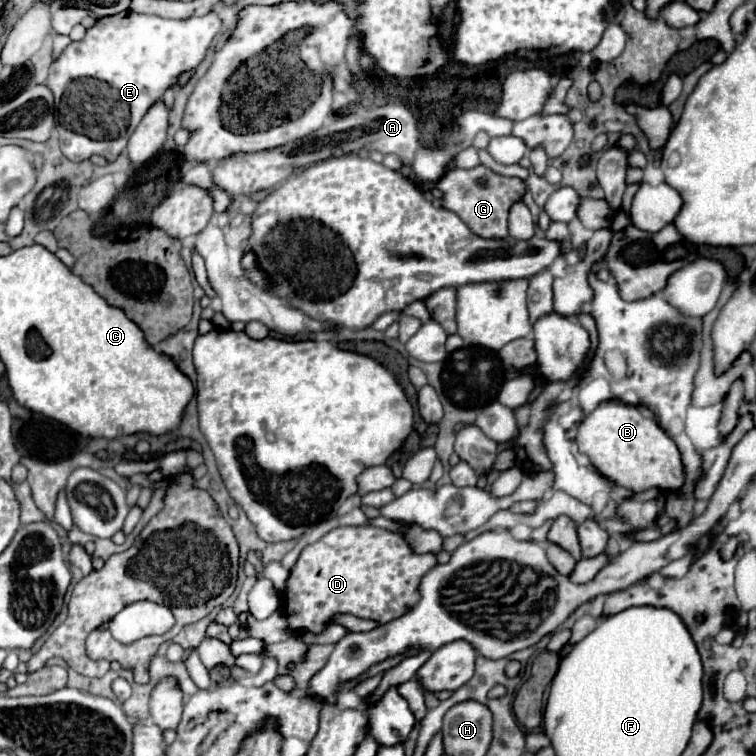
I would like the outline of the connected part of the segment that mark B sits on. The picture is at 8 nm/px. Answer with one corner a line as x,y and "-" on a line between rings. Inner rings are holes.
615,400
601,402
589,416
579,422
575,442
579,446
579,452
583,452
591,460
591,464
617,486
625,486
633,492
643,492
649,488
677,490
683,484
683,464
675,442
651,418
645,418
637,406
627,406

